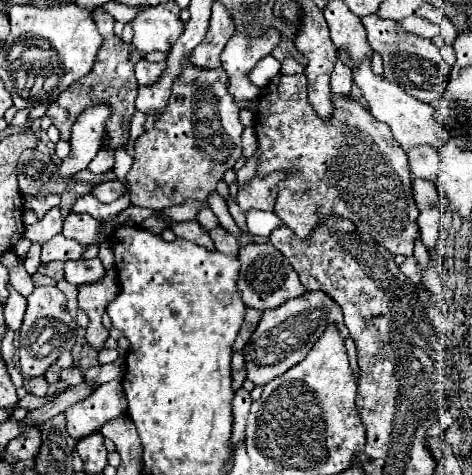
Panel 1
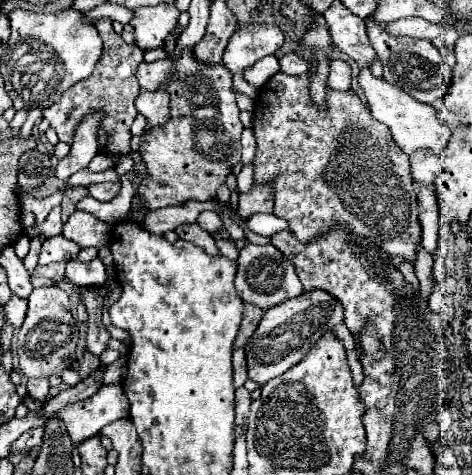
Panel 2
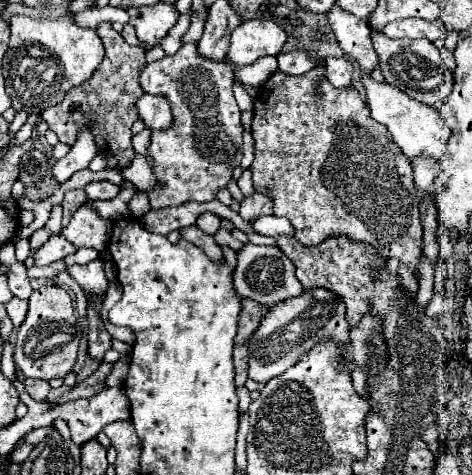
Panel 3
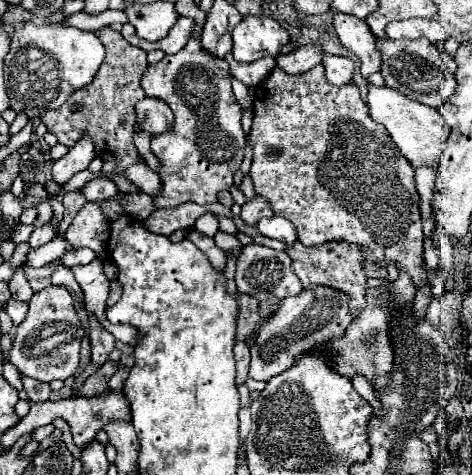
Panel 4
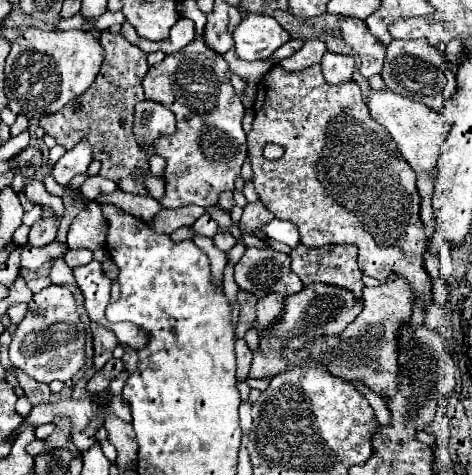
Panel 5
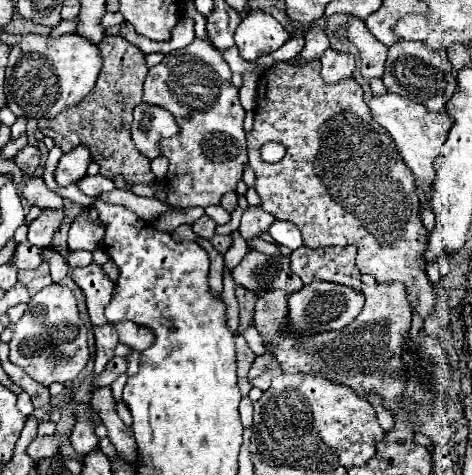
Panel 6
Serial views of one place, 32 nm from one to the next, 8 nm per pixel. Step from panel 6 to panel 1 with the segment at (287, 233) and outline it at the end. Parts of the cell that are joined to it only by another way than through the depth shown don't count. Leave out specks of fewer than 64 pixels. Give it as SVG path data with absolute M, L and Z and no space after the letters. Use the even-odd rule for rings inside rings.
M246 212L248 230L258 236L270 236L272 230L282 226L282 220L274 212Z

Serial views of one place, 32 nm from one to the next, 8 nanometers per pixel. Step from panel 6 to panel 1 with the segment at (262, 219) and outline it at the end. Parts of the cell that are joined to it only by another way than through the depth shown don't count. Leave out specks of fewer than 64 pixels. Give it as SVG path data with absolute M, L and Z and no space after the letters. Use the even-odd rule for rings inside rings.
M258 176L246 188L238 190L238 206L246 214L248 210L272 210L276 202L276 180L280 176L266 176L260 180Z

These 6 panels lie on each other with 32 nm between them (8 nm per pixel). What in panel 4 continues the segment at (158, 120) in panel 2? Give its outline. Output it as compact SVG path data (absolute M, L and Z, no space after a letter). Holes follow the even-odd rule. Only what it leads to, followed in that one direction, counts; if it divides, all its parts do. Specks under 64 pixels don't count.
M144 98L136 104L136 132L148 132L150 136L170 132L174 128L174 114L162 100Z

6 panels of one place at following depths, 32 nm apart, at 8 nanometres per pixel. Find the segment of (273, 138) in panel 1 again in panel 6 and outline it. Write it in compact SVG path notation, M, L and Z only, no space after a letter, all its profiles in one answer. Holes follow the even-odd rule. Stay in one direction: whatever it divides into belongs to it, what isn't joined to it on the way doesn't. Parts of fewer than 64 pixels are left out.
M320 60L274 64L258 80L254 128L246 134L246 140L248 164L256 172L256 192L262 198L262 208L266 212L276 220L294 222L302 230L304 246L308 248L354 244L358 248L356 266L362 274L372 274L380 284L402 282L412 312L420 314L424 320L436 312L436 296L426 278L424 264L428 232L420 220L414 176L400 160L392 136L372 120L370 108L362 98L362 88L354 78L326 84L320 76ZM268 140L286 146L286 156L276 164L268 164L260 158L260 148Z

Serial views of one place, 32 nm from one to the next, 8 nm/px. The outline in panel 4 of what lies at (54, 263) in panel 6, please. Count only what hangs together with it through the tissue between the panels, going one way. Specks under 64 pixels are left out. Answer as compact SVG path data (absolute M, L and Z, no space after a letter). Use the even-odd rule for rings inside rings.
M61 264L52 274L51 278L52 285L59 285L65 287L72 287L73 290L77 293L80 302L80 308L85 309L84 306L84 296L82 290L78 283L76 282L71 270Z

